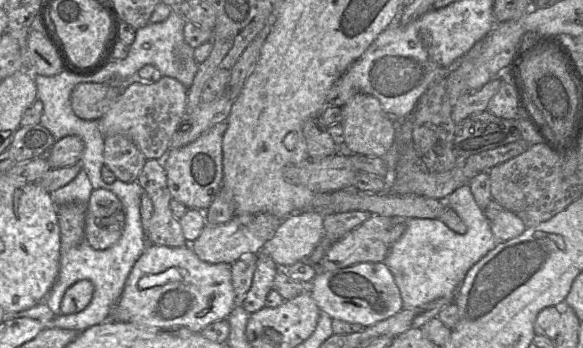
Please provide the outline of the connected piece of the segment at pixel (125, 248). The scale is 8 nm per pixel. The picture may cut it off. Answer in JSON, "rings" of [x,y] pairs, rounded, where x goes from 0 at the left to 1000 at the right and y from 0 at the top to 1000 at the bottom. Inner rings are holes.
{"rings":[[[199,514],[185,529],[185,543],[206,575],[214,609],[214,649],[206,687],[180,718],[163,718],[144,687],[134,707],[105,724],[103,773],[98,805],[75,868],[93,897],[96,911],[86,937],[106,945],[142,951],[156,937],[192,917],[192,891],[211,839],[214,810],[235,744],[249,721],[254,693],[244,652],[240,615],[240,566],[247,555],[235,520],[211,523]],[[153,805],[161,819],[161,845],[154,874],[141,894],[108,905],[103,899],[105,868],[111,839],[130,810]]]}

